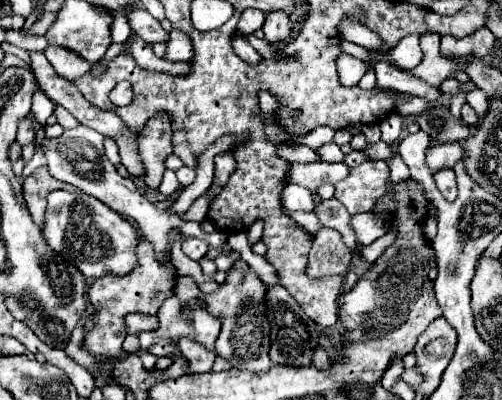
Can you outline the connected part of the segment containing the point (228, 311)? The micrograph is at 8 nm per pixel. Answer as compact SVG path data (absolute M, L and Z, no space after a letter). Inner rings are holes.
M230 269L226 275L226 281L218 287L218 291L204 295L204 303L210 313L220 317L222 331L216 341L216 353L232 363L232 367L248 369L248 371L266 371L270 369L272 361L268 357L270 349L270 323L266 319L266 307L264 307L264 291L268 291L268 285L264 285L258 275L248 269L246 273L240 273L236 269ZM254 301L254 307L250 303Z

